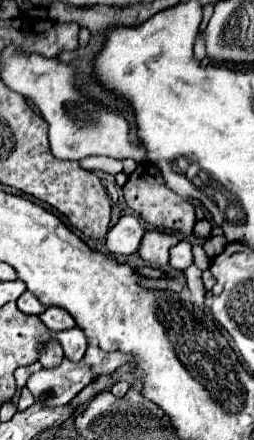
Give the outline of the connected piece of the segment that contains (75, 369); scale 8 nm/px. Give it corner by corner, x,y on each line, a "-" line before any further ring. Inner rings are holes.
64,360
56,368
42,368
32,374
26,382
26,388
32,392
34,400
44,406
64,406
68,404
82,388
90,384
90,370
82,362

